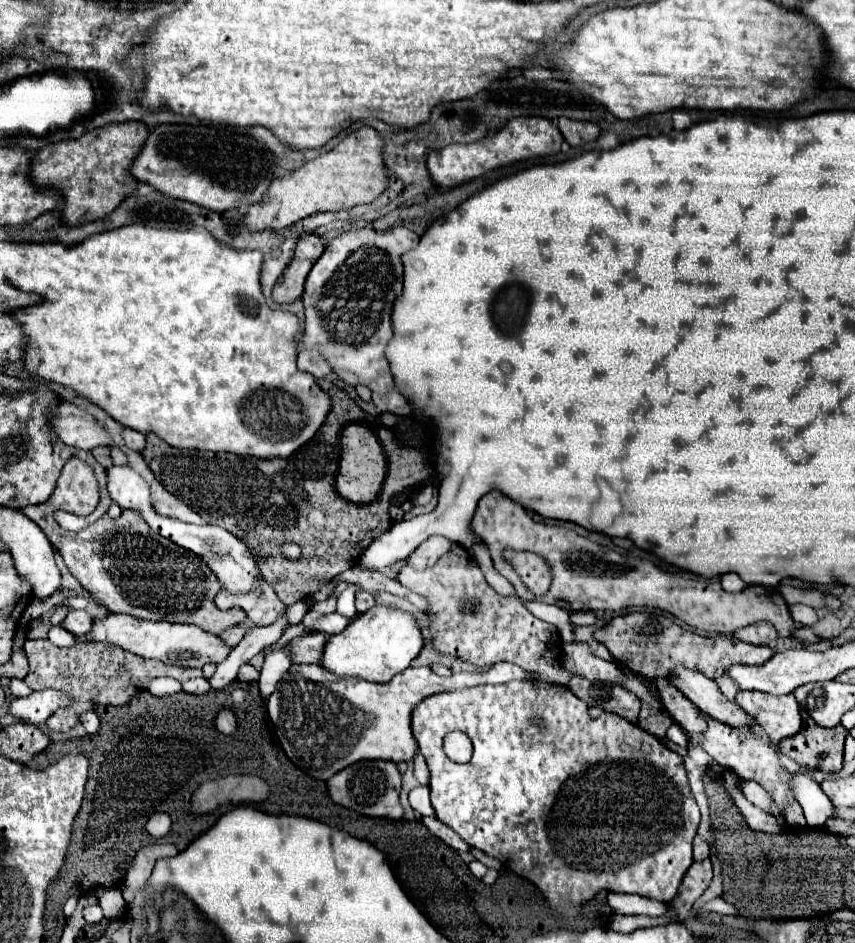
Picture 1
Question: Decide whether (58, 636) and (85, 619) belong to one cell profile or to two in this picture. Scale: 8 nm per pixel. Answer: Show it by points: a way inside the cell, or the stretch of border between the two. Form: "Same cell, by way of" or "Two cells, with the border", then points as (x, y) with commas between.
Two cells, with the border (60, 626), (66, 629), (66, 631), (69, 631), (70, 633), (73, 633), (76, 636)

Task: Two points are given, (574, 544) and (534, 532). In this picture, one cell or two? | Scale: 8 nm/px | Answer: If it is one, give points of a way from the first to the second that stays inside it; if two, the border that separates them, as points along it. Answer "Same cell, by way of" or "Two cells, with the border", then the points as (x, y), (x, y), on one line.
Same cell, by way of (556, 533)

